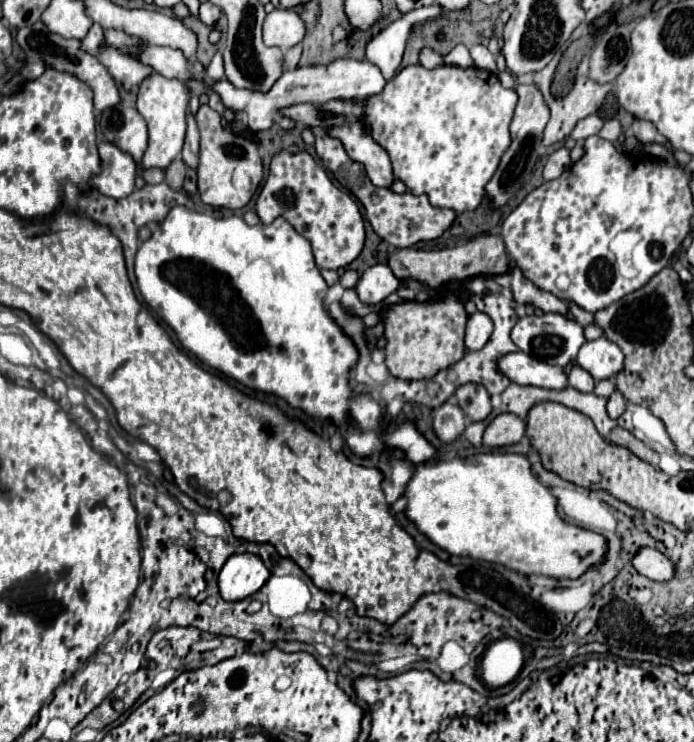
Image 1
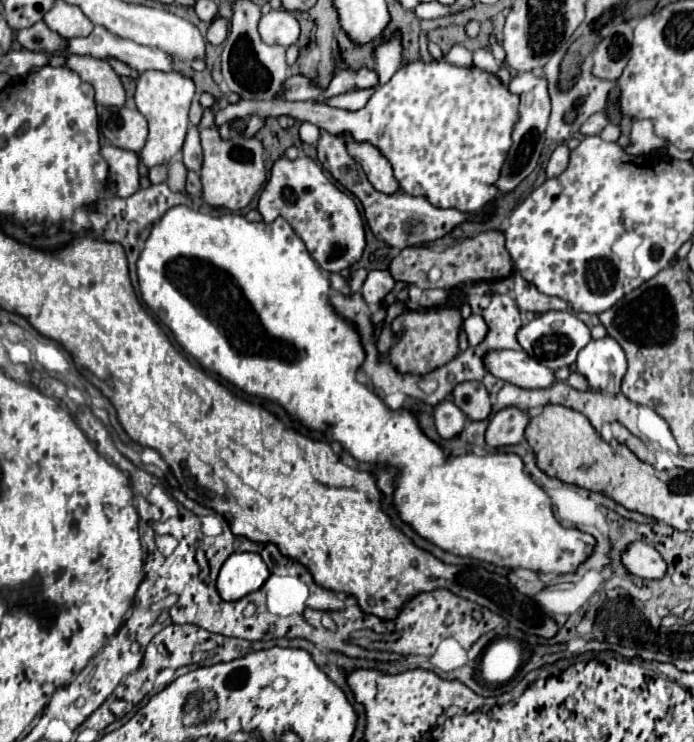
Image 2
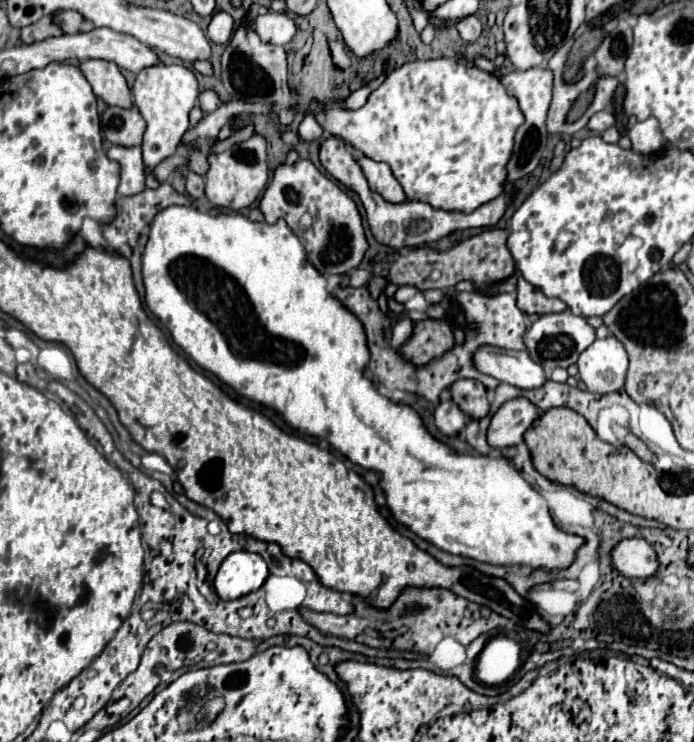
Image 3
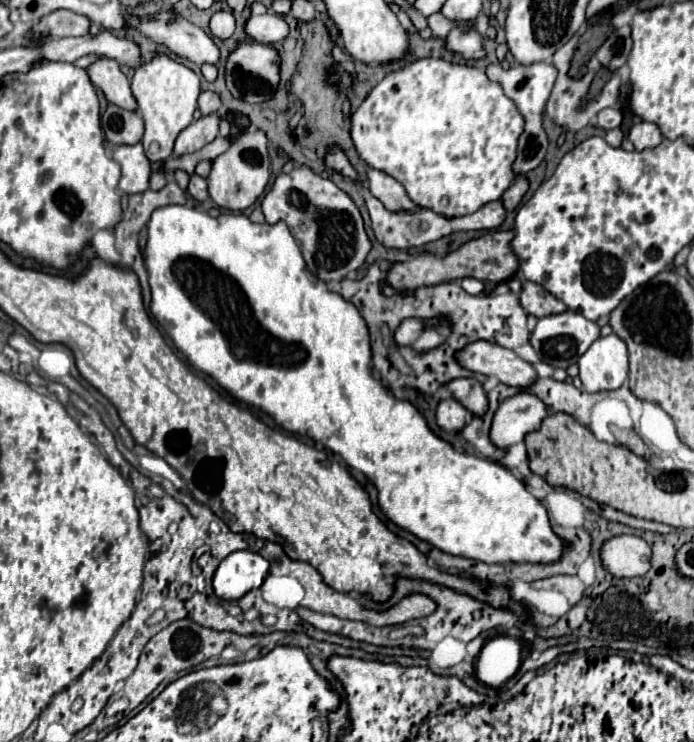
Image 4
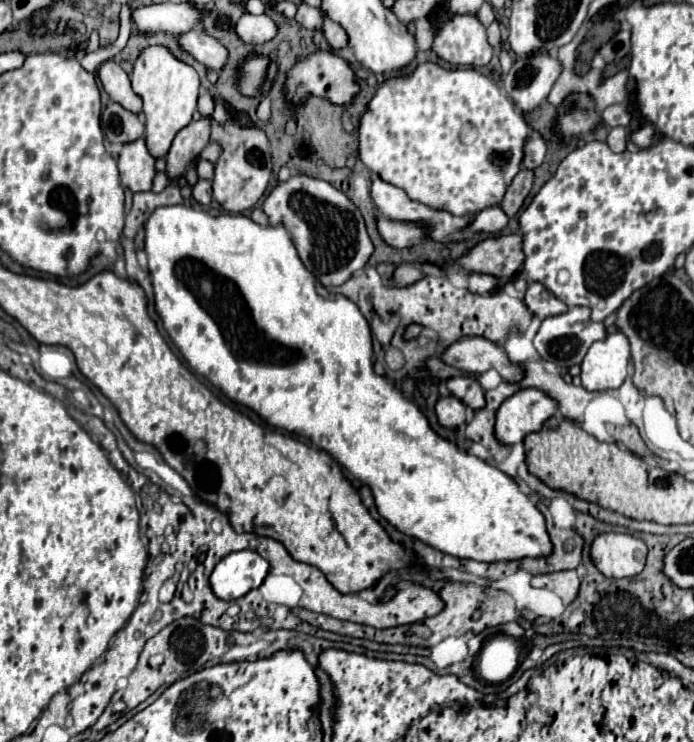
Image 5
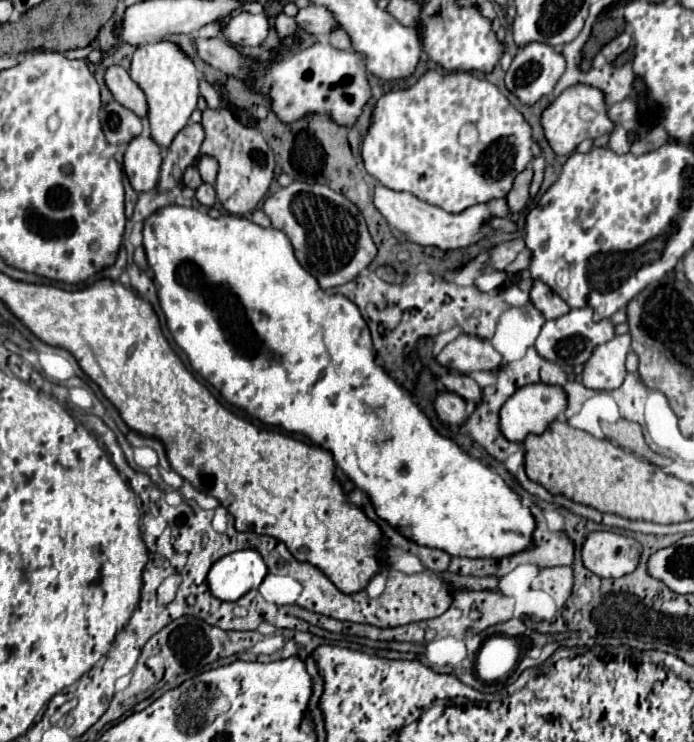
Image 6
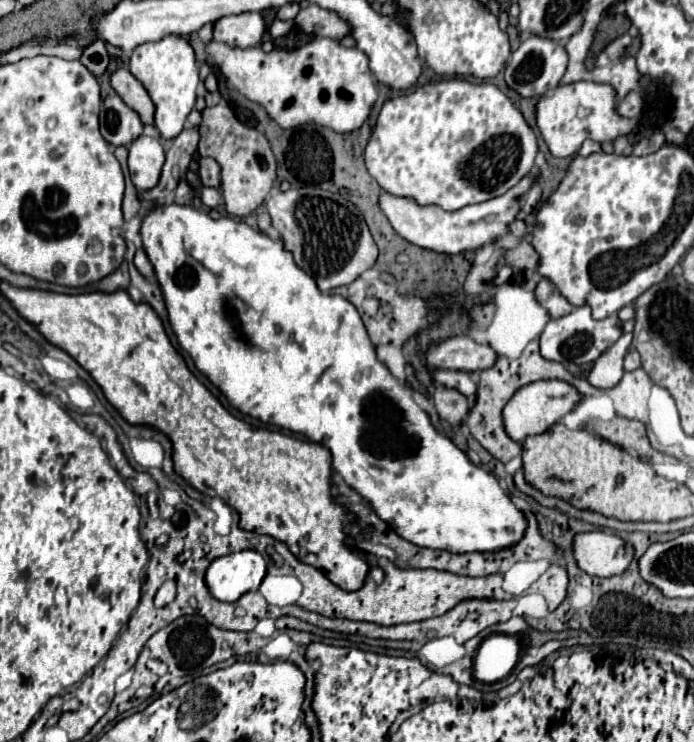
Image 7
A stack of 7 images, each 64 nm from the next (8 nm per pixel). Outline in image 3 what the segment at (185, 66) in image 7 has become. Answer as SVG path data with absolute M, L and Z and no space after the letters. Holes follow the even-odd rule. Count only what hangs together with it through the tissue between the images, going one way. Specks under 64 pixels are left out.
M156 66L156 68L144 68L134 82L132 98L140 114L144 116L148 128L142 142L142 156L144 164L148 168L154 168L164 158L174 156L186 130L188 130L188 114L198 98L198 82L194 74L184 66Z

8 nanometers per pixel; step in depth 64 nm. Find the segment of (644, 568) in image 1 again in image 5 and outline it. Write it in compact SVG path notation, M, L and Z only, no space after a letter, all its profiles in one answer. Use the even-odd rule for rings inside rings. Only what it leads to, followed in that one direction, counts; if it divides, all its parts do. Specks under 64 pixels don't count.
M600 534L592 544L592 560L608 578L636 576L644 570L648 546L632 534Z

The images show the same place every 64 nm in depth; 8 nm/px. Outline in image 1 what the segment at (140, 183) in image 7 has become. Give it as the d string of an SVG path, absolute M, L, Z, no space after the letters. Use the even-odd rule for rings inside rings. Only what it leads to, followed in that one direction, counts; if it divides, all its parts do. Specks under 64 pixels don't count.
M100 142L98 144L100 166L102 170L92 176L92 186L104 196L124 198L134 190L136 180L136 164L132 156L120 152L114 144Z

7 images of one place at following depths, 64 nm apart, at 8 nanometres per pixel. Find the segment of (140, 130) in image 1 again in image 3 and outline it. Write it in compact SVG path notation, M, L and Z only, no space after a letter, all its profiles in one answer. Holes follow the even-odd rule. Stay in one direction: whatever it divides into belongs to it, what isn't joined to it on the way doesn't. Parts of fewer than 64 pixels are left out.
M106 108L102 114L102 132L116 146L140 146L146 132L146 122L142 114L132 108Z

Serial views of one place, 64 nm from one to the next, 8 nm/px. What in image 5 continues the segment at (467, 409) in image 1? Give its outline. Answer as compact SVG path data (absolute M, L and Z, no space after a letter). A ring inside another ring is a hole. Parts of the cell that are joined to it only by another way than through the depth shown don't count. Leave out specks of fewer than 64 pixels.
M470 376L448 378L448 380L446 380L446 388L448 388L458 400L462 400L466 406L470 406L470 408L474 408L474 410L480 410L480 408L486 406L484 390L482 390L482 386L478 384L476 378L470 378Z

